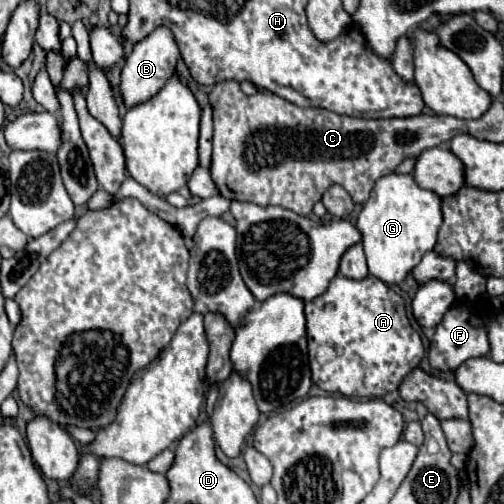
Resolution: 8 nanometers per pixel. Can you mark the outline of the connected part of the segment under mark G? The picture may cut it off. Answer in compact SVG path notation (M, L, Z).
M389 173L381 177L357 217L369 273L387 285L399 285L405 281L421 257L435 247L439 225L441 199L433 191L421 189L411 175Z

